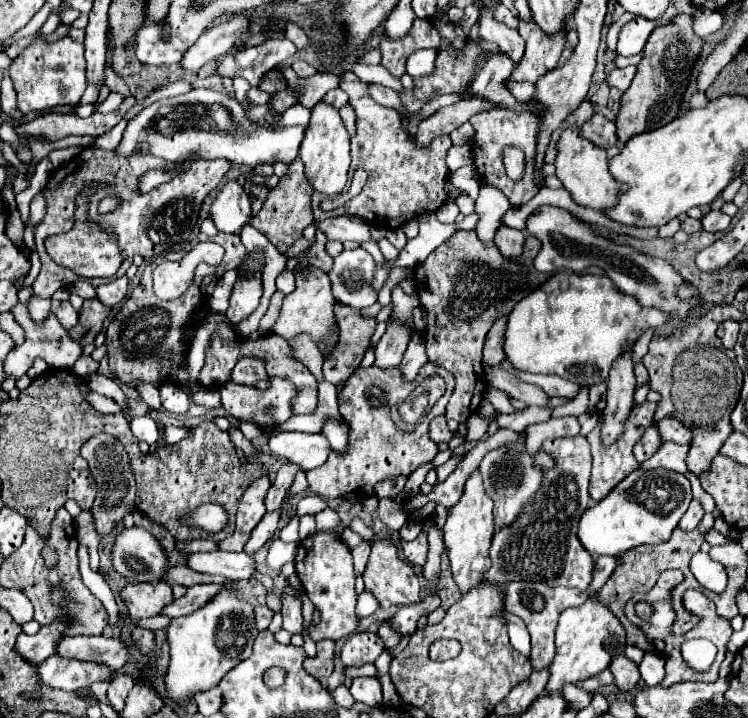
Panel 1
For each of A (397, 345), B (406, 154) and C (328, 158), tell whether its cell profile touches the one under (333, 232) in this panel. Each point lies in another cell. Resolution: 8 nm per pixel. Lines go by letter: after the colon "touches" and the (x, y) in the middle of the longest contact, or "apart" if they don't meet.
A: apart
B: touches (346, 215)
C: apart

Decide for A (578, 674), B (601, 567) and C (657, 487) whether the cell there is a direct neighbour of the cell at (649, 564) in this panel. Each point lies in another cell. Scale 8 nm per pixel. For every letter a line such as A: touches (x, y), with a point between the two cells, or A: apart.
A: touches (614, 615)
B: touches (607, 580)
C: touches (649, 544)

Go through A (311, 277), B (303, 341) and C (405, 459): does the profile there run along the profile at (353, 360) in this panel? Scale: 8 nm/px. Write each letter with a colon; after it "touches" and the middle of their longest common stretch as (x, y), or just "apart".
A: touches (334, 313)
B: touches (321, 367)
C: touches (352, 372)

